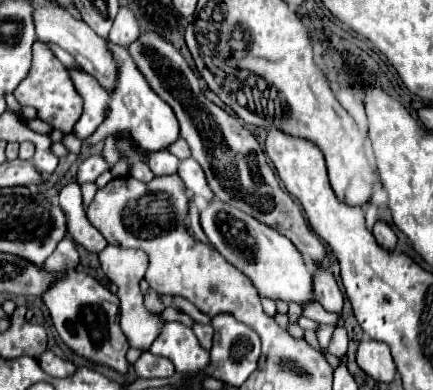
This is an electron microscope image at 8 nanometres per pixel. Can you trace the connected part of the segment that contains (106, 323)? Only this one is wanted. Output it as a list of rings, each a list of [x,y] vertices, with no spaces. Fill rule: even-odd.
[[[66,270],[60,278],[52,282],[52,288],[46,290],[42,302],[46,304],[54,328],[58,330],[62,342],[68,348],[72,348],[76,354],[92,362],[110,366],[120,374],[128,372],[126,350],[130,346],[120,330],[120,322],[118,322],[120,300],[116,294],[112,294],[108,288],[104,288],[96,278],[92,278],[86,272]]]

